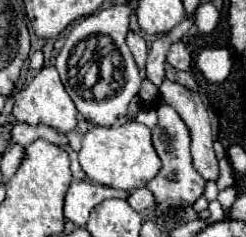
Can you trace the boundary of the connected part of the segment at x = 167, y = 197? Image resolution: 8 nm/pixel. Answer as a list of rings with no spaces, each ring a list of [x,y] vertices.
[[[161,105],[157,109],[159,121],[151,129],[153,147],[161,159],[161,171],[145,185],[155,195],[155,215],[157,217],[171,217],[173,221],[181,219],[181,213],[191,207],[205,191],[205,179],[193,169],[191,165],[191,133],[187,125],[179,117],[179,113],[171,105]]]

